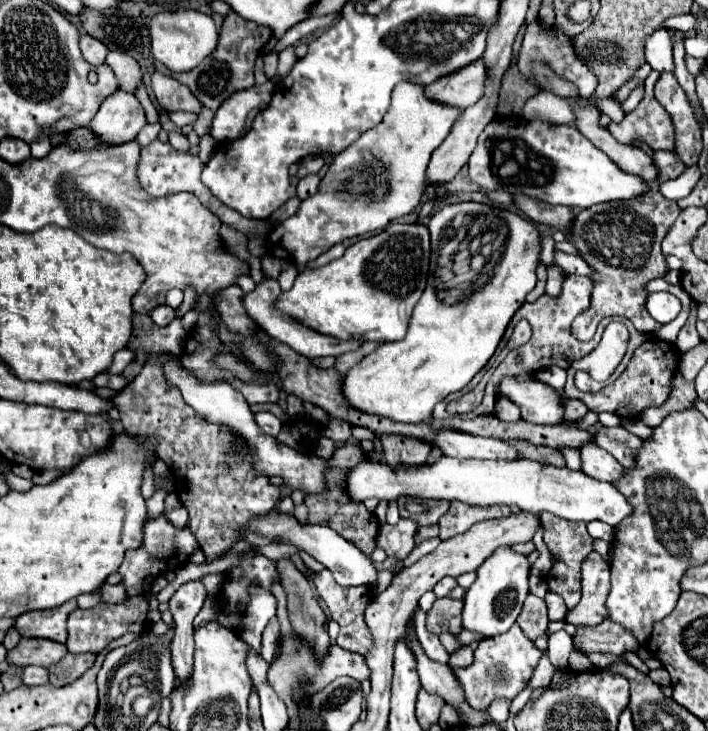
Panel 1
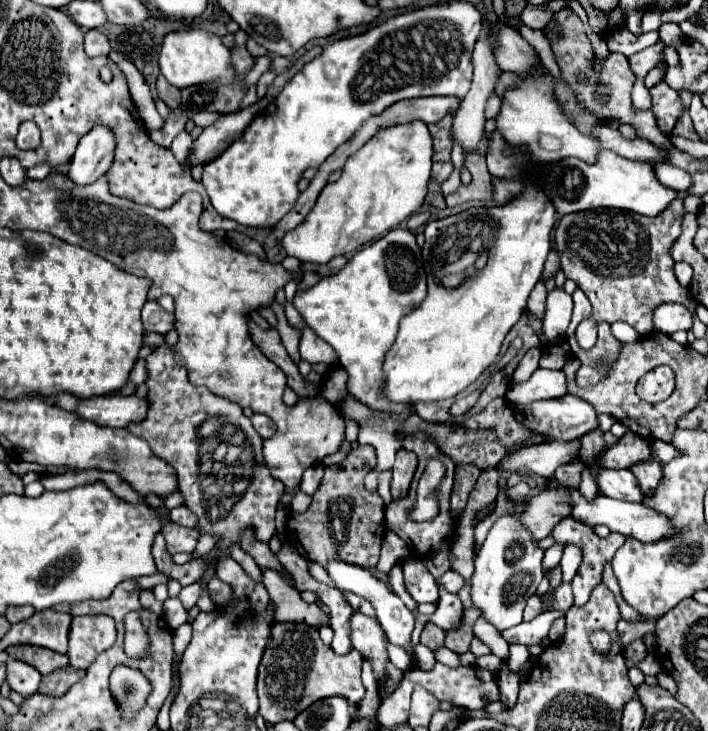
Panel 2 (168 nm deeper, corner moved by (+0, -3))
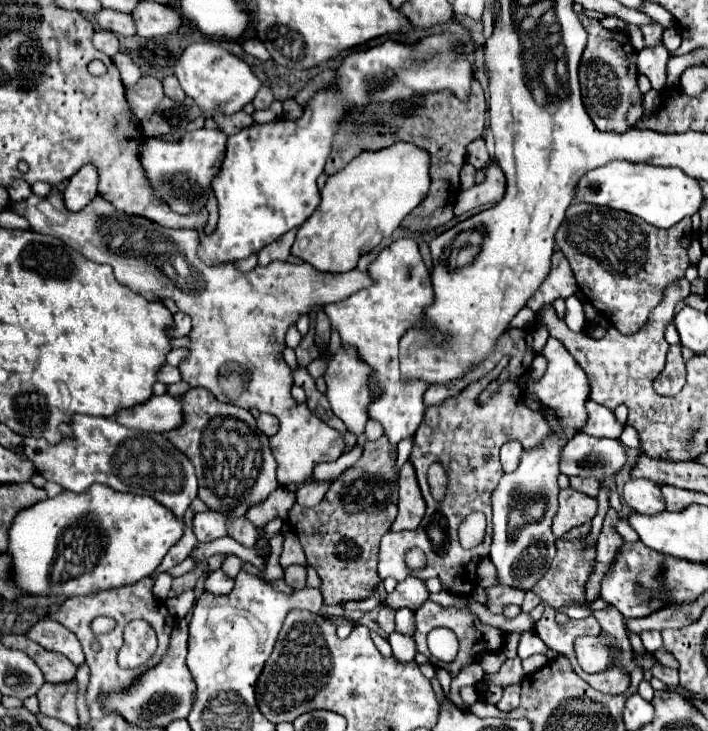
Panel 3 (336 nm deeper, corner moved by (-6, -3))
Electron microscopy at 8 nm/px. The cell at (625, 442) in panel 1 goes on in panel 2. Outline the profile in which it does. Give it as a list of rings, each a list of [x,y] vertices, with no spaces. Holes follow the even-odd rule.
[[[642,461],[632,467],[632,473],[638,477],[644,495],[654,495],[654,489],[662,481],[662,465],[658,461]]]

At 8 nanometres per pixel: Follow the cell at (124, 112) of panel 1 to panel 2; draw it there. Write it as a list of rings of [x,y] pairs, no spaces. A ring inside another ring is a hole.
[[[96,125],[76,147],[68,171],[70,181],[76,185],[90,185],[102,177],[114,159],[114,145],[114,133],[104,125]]]

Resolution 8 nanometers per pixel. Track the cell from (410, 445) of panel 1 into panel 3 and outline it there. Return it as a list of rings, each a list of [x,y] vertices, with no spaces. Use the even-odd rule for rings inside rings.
[[[410,461],[400,469],[398,487],[400,487],[398,515],[392,523],[392,531],[416,529],[416,525],[422,521],[426,505],[424,505],[420,487],[418,487],[418,481],[416,481],[416,469]]]

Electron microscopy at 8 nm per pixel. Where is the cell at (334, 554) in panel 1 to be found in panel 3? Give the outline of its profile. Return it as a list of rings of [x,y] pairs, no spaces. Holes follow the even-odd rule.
[[[396,609],[396,631],[402,635],[414,635],[416,621],[412,609]]]

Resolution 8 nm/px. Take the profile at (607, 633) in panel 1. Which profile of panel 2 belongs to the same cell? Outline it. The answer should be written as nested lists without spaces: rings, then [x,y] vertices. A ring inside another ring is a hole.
[[[620,619],[620,623],[618,623],[618,637],[620,637],[622,647],[628,647],[632,641],[642,639],[648,633],[654,633],[654,625],[656,625],[654,619],[650,619],[650,621],[646,621],[646,619],[624,621],[624,619]]]

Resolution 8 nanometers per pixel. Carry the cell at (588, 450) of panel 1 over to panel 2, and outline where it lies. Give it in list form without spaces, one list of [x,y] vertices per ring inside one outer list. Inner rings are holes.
[[[600,469],[598,471],[598,485],[604,495],[614,497],[614,499],[634,501],[634,503],[642,503],[642,499],[644,499],[634,473],[628,469],[622,469],[622,471]]]

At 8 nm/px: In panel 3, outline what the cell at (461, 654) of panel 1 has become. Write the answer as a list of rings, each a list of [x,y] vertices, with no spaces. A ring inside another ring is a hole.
[[[492,651],[492,653],[484,653],[480,657],[480,665],[482,665],[484,673],[496,673],[500,669],[500,665],[504,663],[504,659],[506,659],[506,655],[502,651],[500,653]]]

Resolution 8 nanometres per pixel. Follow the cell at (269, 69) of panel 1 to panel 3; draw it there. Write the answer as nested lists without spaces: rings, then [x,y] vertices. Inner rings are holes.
[[[262,85],[262,87],[260,87],[260,93],[254,97],[252,103],[254,103],[256,109],[266,109],[272,101],[274,101],[274,93],[272,93],[272,89],[270,89],[268,85]]]

